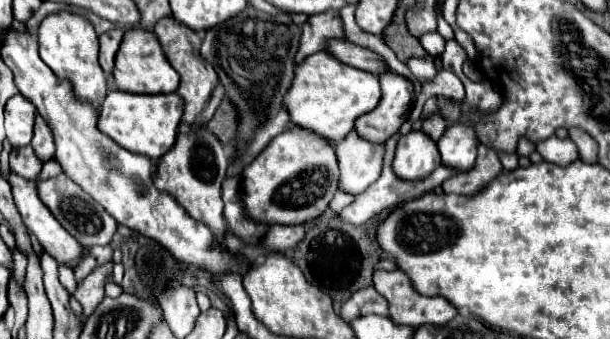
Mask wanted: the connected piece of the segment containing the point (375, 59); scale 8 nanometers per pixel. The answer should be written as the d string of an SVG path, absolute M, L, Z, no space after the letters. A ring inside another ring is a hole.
M329 41L327 51L331 55L335 55L339 61L349 63L351 67L357 67L357 69L363 69L363 71L369 71L375 75L387 71L387 61L381 55L377 55L365 47L353 45L349 41Z

